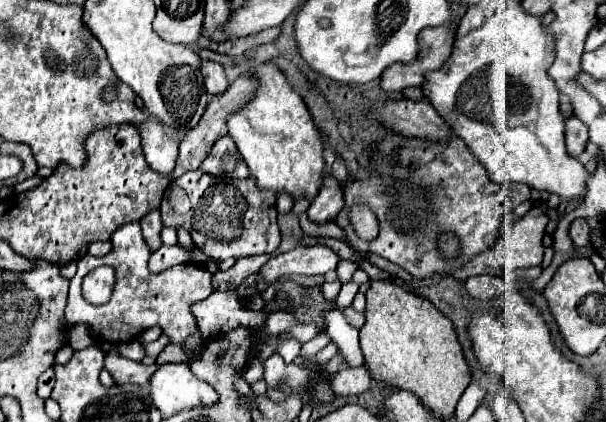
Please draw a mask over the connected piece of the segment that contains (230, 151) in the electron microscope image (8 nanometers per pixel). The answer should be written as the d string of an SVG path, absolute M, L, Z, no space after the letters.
M224 135L214 143L210 155L202 161L202 171L220 177L232 177L232 179L244 179L250 175L248 165L238 155L238 149L230 135Z

